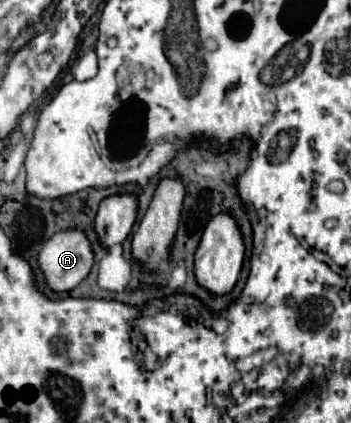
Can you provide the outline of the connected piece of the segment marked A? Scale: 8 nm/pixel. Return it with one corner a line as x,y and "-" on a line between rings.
64,229
54,233
38,255
46,283
54,291
74,289
92,269
92,243
82,229

